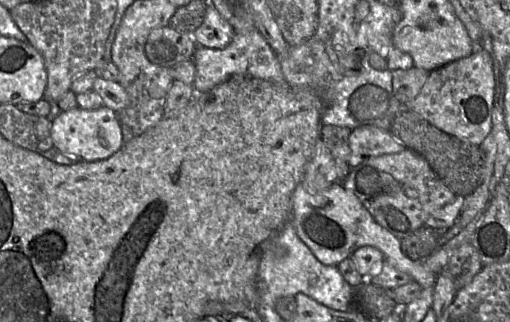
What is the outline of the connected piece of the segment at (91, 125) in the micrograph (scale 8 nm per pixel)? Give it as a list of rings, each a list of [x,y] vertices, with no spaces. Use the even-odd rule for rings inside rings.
[[[102,106],[96,110],[76,108],[62,112],[51,124],[53,147],[64,155],[70,155],[78,161],[97,161],[110,157],[124,144],[121,122],[117,113]]]

